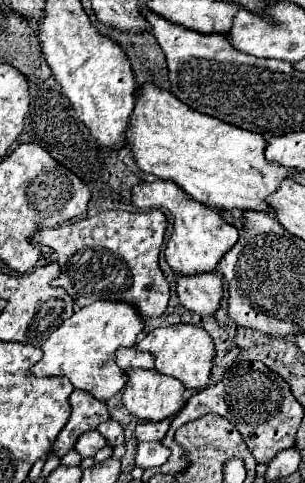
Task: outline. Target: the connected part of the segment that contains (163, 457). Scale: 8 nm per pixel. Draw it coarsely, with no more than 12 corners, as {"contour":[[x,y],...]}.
{"contour":[[138,443],[136,465],[160,467],[170,449],[162,443]]}

